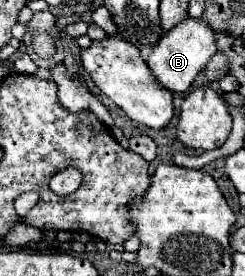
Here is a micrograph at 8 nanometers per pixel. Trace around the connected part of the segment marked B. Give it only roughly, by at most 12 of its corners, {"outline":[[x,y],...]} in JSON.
{"outline":[[187,18],[147,56],[155,82],[187,92],[217,52],[207,22]]}

